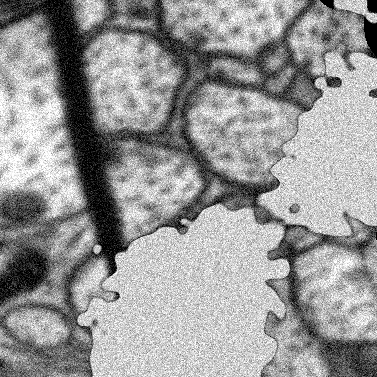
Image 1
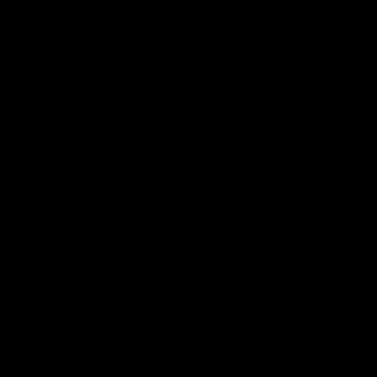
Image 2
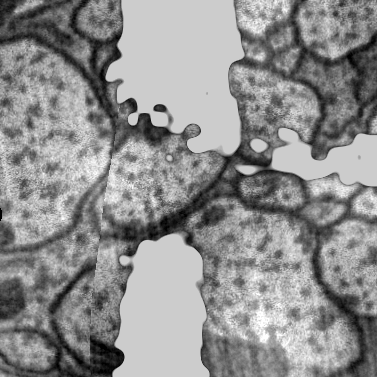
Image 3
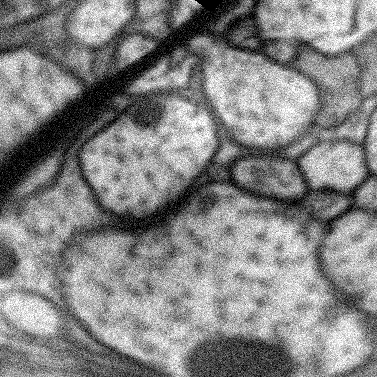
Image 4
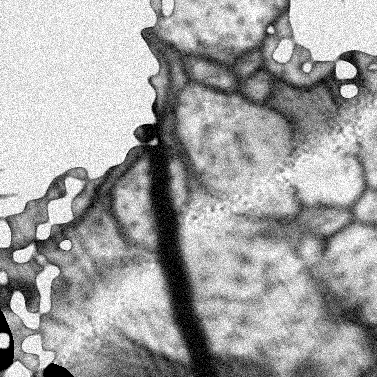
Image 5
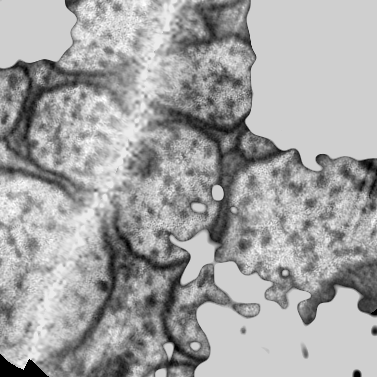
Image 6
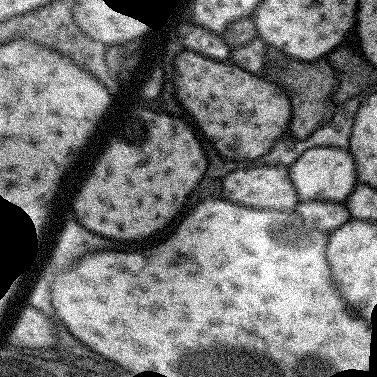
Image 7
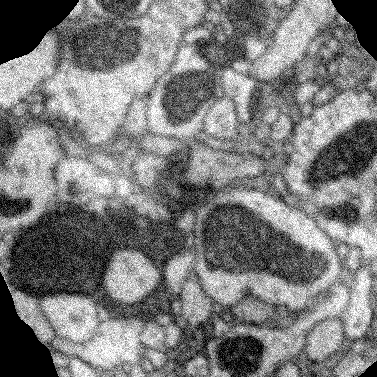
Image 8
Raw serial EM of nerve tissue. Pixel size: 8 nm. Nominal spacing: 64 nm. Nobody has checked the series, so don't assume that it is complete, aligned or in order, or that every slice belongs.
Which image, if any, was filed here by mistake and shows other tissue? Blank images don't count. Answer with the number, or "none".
8

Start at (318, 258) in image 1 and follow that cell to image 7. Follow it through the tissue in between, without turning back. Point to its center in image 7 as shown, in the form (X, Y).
(369, 261)

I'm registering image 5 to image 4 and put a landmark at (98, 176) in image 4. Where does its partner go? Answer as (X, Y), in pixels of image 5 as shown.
(129, 210)

